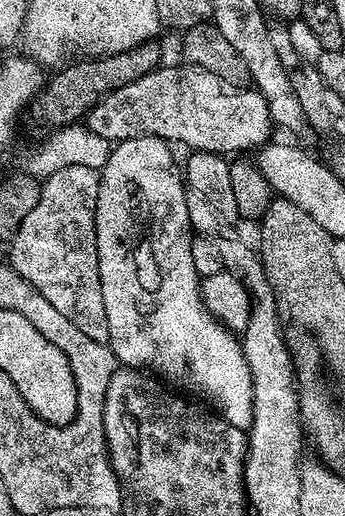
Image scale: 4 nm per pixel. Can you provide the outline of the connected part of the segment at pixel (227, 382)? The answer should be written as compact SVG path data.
M152 135L127 139L123 143L112 146L111 155L107 159L106 165L101 168L99 192L97 193L97 213L95 214L95 232L97 233L97 257L99 258L99 272L101 273L101 297L105 300L105 317L109 321L109 337L111 338L109 346L116 360L122 366L146 369L148 372L162 377L168 384L174 385L176 388L184 387L184 389L179 388L184 392L192 391L192 393L187 392L192 396L204 395L208 399L208 401L206 400L208 404L220 403L223 406L221 408L223 419L229 421L229 425L247 429L250 428L253 421L253 377L249 373L249 365L245 361L240 336L224 327L218 319L211 316L207 311L207 307L203 304L201 277L195 268L193 249L191 248L193 232L189 221L189 209L187 208L185 179L181 174L180 164L179 167L175 164L175 159L171 156L170 150L172 151L172 148L166 139L158 139Z

